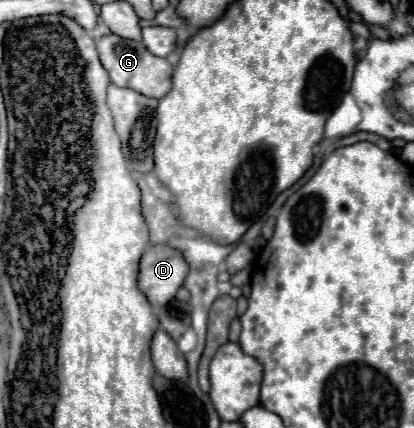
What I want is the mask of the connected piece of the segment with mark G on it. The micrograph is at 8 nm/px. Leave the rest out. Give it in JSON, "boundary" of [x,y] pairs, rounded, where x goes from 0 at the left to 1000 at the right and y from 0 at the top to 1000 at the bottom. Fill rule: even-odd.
{"boundary":[[[280,79],[251,84],[237,93],[237,126],[246,154],[261,164],[271,196],[314,206],[324,215],[338,215],[357,229],[391,229],[411,210],[411,178],[415,178],[415,150],[401,136],[372,131],[353,107],[324,93],[300,93]]]}

